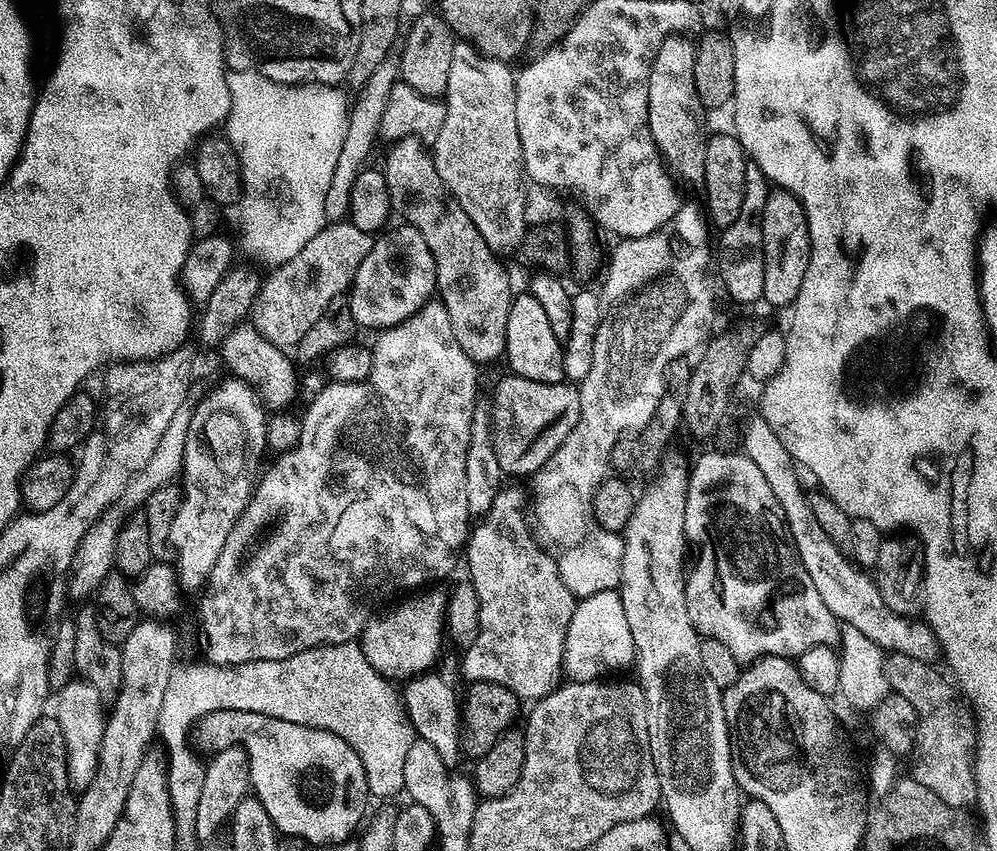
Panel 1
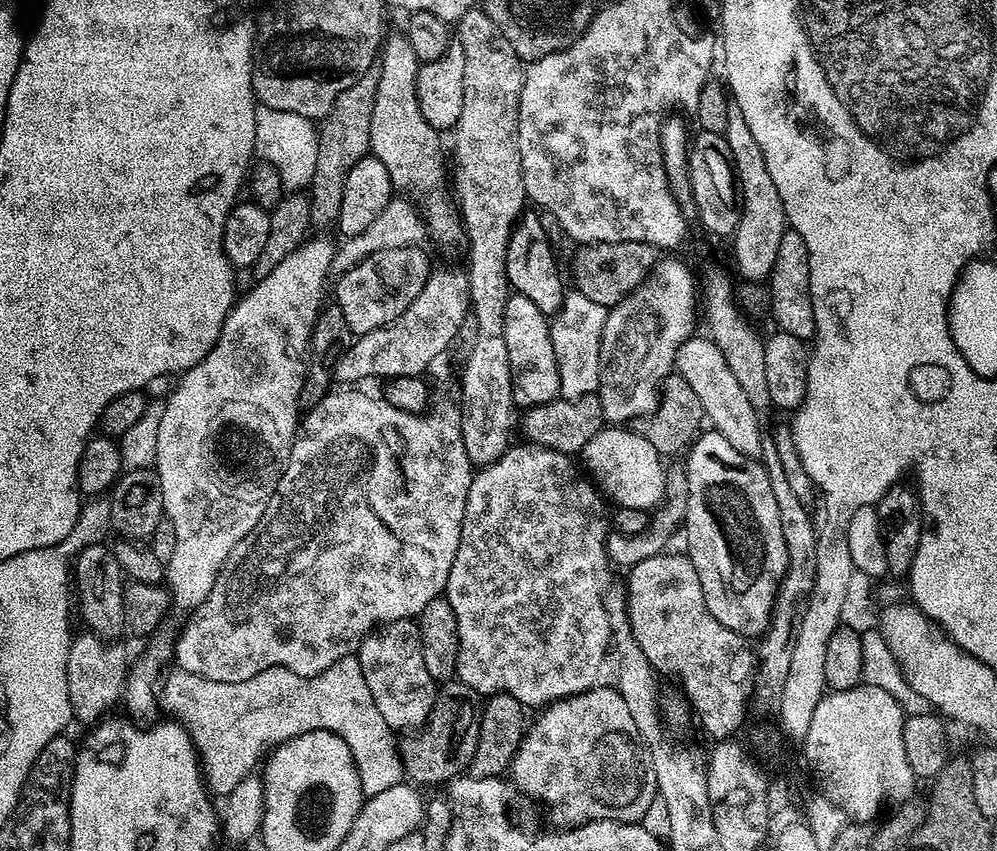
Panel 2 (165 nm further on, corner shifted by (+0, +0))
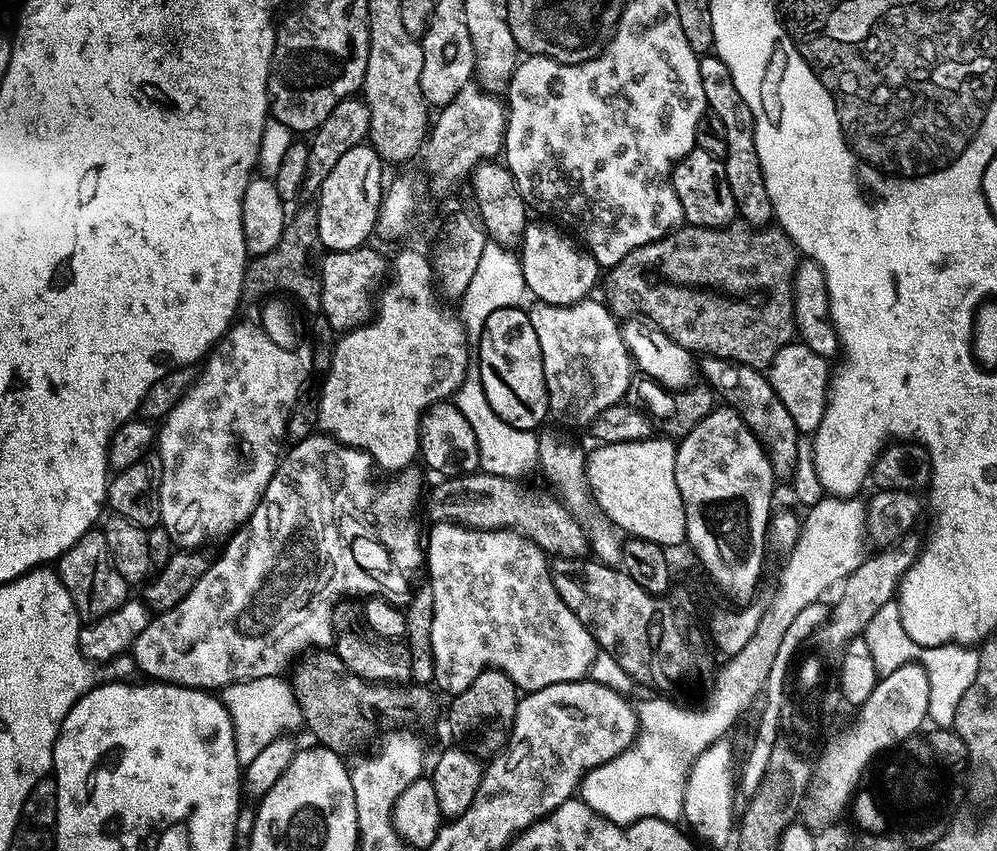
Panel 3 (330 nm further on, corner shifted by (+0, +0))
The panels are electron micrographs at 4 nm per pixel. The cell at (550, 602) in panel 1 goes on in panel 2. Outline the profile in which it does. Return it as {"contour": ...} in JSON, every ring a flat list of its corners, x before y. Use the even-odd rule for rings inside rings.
{"contour":[[521,443,521,448,509,447,501,457,481,467,473,475,470,490,466,494,466,510,460,527,460,545,458,554,450,566,450,578,446,589,446,599,454,610,458,622,458,662,456,676,466,686,470,686,481,697,487,698,497,692,505,692,525,706,540,704,548,706,565,697,576,696,587,688,597,687,600,667,604,664,604,655,610,652,612,627,608,621,608,611,604,605,605,589,600,589,600,572,596,567,600,559,604,560,605,540,610,533,610,524,604,520,604,504,601,493,587,475,582,474,572,465,573,457,566,452,555,452,549,448,537,448,531,443]]}

